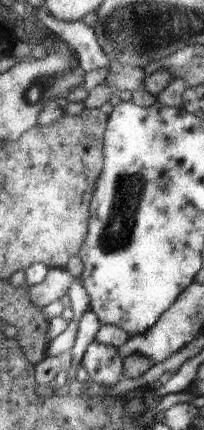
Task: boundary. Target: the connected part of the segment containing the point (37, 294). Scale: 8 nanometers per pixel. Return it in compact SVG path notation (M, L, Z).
M49 269L46 278L40 284L28 286L28 298L43 309L67 294L67 288L73 278L66 269Z

